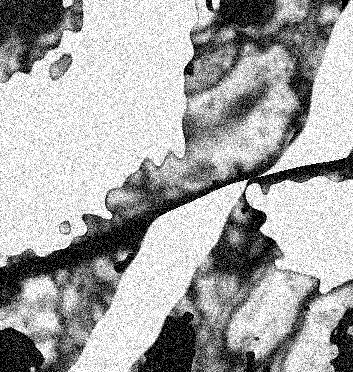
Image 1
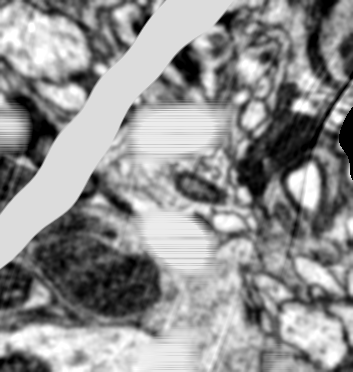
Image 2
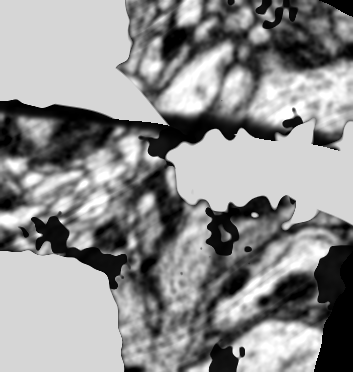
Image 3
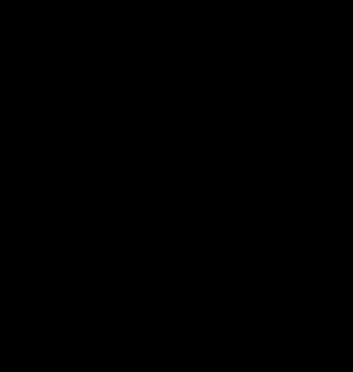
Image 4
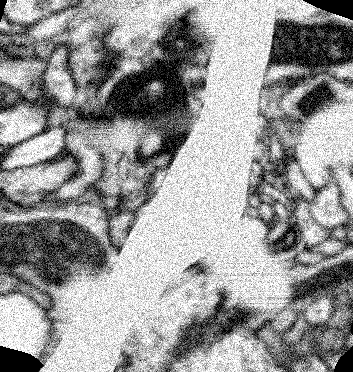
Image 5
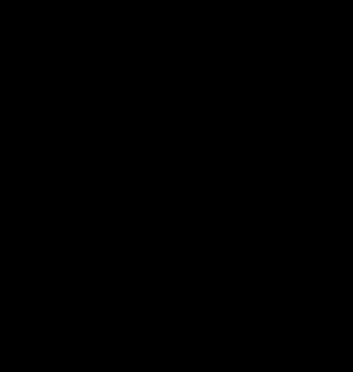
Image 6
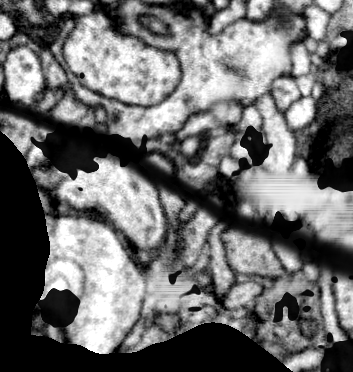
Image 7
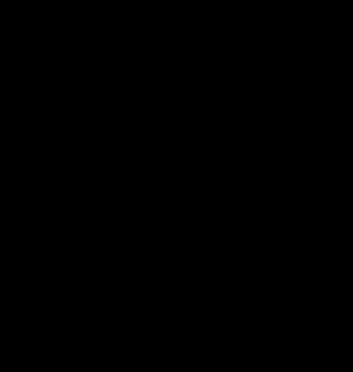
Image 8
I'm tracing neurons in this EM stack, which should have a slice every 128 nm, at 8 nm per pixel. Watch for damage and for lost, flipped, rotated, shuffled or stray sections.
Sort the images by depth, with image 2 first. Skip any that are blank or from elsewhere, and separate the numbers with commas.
2, 3, 7, 1, 5

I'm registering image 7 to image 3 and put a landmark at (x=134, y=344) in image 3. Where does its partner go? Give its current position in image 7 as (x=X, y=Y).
(x=199, y=264)

